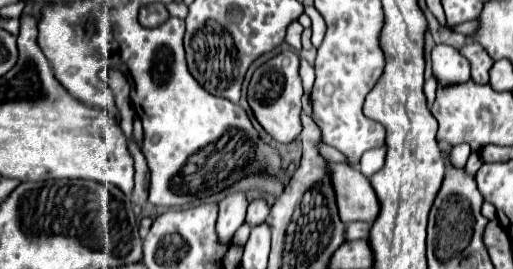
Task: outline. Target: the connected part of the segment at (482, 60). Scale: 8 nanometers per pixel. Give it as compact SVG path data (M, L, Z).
M466 43L460 53L470 61L472 65L472 79L476 83L488 83L490 81L490 67L494 61L490 55L486 55L486 49L480 43Z

